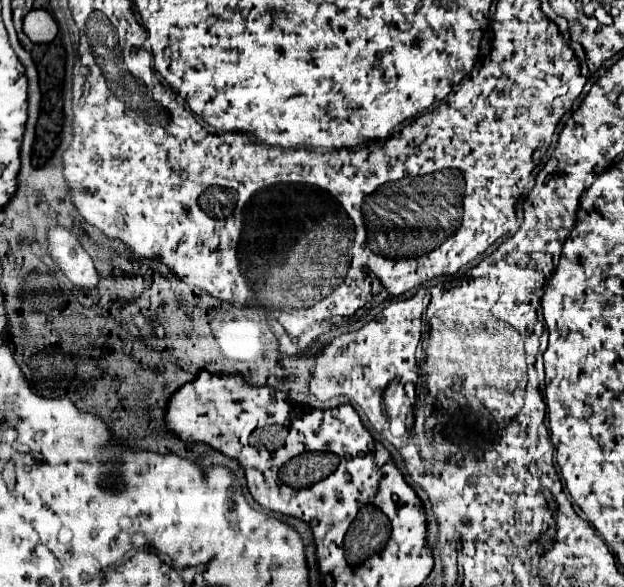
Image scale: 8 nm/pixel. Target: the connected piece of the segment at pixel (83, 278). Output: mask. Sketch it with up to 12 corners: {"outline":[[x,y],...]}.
{"outline":[[49,228],[49,254],[81,290],[97,286],[97,270],[75,234]]}

